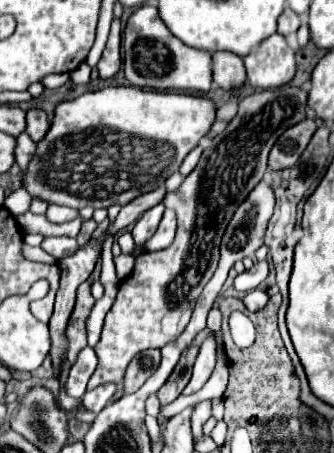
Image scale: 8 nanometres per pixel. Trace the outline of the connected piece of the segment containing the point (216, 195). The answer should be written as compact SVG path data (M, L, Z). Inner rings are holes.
M281 86L277 90L255 92L251 96L243 98L239 102L239 110L237 110L235 118L227 124L227 128L219 136L215 136L211 140L211 146L207 150L203 150L199 164L183 180L179 190L167 192L167 196L163 198L163 204L173 208L177 214L177 220L179 220L177 236L169 248L159 250L159 252L147 252L147 254L139 256L135 260L133 272L121 280L117 300L105 316L101 340L95 346L99 364L87 384L87 390L93 390L99 384L107 384L107 382L123 384L125 368L133 356L137 356L139 352L149 350L149 348L163 348L165 344L179 338L179 334L185 330L185 326L191 320L191 312L195 308L195 302L197 302L201 290L205 288L205 284L209 282L209 278L213 276L213 272L217 268L219 244L221 244L223 232L225 232L235 208L249 196L251 188L255 188L255 184L259 184L263 180L265 170L267 170L267 156L269 156L273 144L277 142L277 138L293 124L299 124L301 120L305 120L307 94L299 88Z

